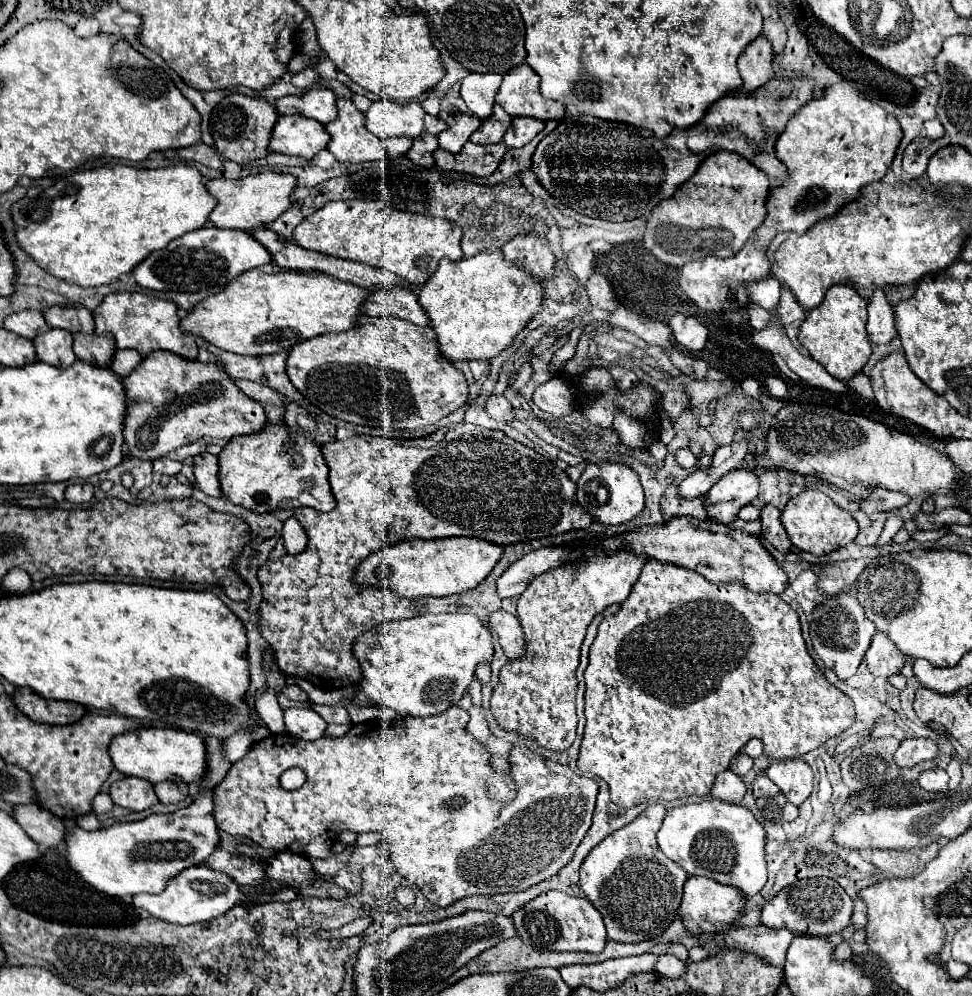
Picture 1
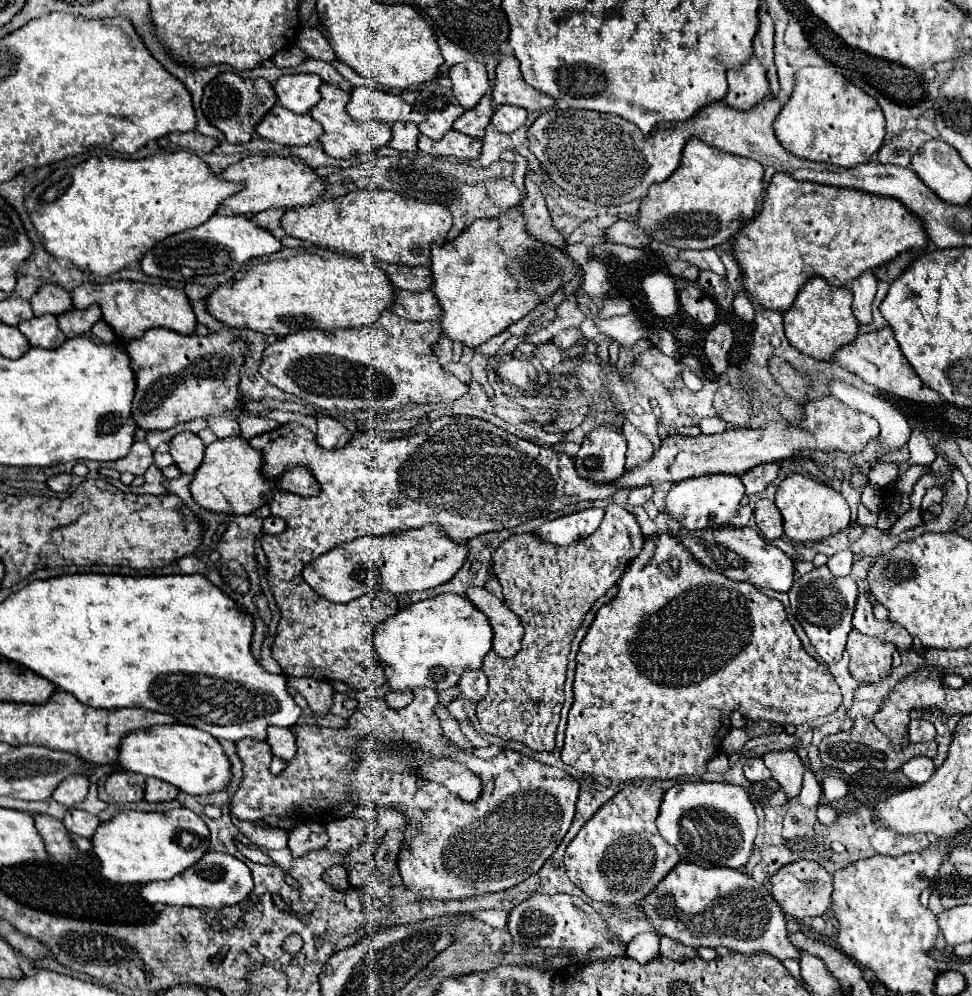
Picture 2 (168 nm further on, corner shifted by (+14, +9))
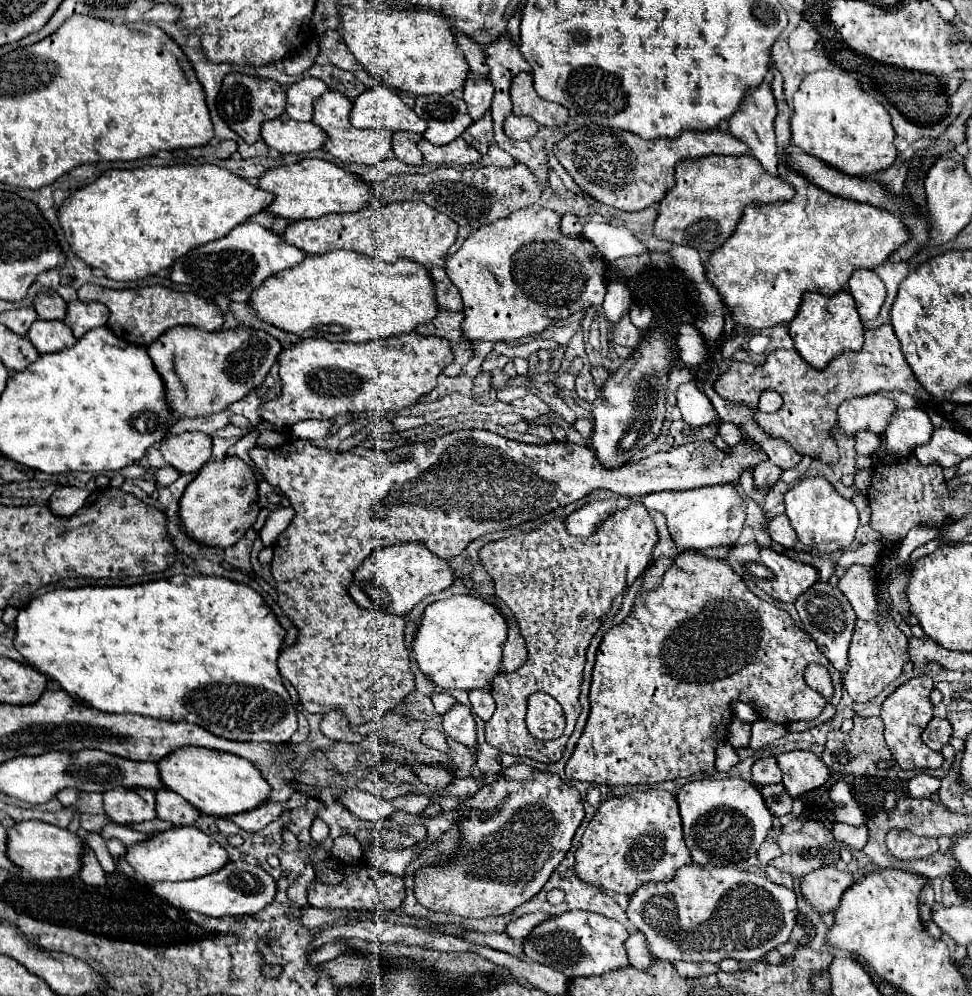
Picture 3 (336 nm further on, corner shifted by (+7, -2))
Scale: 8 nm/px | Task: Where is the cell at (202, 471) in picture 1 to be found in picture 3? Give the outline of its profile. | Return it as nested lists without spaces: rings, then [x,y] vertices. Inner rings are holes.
[[[181,433],[161,443],[161,453],[179,473],[193,473],[211,459],[211,437],[205,433]]]

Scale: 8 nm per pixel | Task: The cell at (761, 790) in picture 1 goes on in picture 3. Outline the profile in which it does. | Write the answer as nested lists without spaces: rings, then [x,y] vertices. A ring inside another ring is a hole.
[[[765,757],[753,763],[751,767],[751,775],[753,775],[753,783],[757,787],[763,785],[771,785],[771,783],[781,783],[781,771],[777,767],[775,757]]]

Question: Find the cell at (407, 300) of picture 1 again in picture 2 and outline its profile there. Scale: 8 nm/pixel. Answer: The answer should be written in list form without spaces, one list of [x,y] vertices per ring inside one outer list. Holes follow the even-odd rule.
[[[398,290],[392,312],[406,320],[424,322],[424,320],[438,320],[440,318],[440,304],[432,292],[408,292]]]

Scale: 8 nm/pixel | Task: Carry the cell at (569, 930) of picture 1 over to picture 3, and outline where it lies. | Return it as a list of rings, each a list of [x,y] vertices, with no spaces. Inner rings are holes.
[[[573,909],[539,923],[523,941],[523,949],[529,959],[561,971],[569,979],[595,977],[629,965],[625,949],[627,935],[629,935],[627,929],[615,919],[607,919],[591,911]]]

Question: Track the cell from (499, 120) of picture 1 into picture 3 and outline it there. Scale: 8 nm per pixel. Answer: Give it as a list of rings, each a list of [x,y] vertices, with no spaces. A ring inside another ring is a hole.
[[[487,111],[479,121],[473,121],[461,135],[469,145],[473,145],[479,153],[487,153],[493,145],[493,121],[491,111]]]

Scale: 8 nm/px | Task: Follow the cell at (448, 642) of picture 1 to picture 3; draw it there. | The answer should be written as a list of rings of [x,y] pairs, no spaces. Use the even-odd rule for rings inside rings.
[[[453,595],[443,601],[431,603],[421,617],[421,625],[413,637],[413,657],[417,661],[417,667],[433,685],[439,689],[489,689],[493,677],[499,673],[499,663],[503,657],[503,645],[507,637],[507,623],[497,609],[491,609],[489,603],[481,601],[473,595]]]

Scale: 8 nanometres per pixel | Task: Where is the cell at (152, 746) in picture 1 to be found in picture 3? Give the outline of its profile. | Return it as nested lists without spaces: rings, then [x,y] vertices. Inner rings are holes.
[[[187,745],[187,749],[177,749],[175,753],[171,753],[171,757],[161,757],[159,761],[155,761],[155,765],[159,765],[159,777],[163,785],[181,795],[205,815],[227,817],[251,811],[261,805],[271,791],[267,781],[249,761],[217,749],[199,749]]]

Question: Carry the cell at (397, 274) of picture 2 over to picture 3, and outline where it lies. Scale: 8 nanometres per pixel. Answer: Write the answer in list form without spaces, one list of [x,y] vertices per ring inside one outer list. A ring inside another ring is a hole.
[[[433,267],[433,269],[429,269],[429,275],[431,275],[433,287],[435,287],[435,301],[437,301],[439,309],[461,311],[461,307],[463,307],[461,295],[459,295],[457,287],[445,275],[445,269],[443,267]]]

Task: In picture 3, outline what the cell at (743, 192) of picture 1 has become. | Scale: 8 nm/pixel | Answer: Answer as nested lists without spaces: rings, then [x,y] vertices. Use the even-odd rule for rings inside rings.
[[[707,155],[699,159],[685,159],[675,169],[675,187],[659,205],[653,235],[677,245],[689,245],[697,251],[713,253],[713,249],[719,249],[735,233],[745,207],[789,201],[793,195],[795,189],[791,185],[779,177],[771,177],[751,155]]]

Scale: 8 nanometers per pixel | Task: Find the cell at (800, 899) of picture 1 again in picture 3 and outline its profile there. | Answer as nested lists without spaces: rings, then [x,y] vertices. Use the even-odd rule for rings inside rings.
[[[831,865],[821,867],[801,877],[801,895],[819,915],[825,915],[837,909],[843,891],[853,881],[855,877],[851,873],[837,871]]]

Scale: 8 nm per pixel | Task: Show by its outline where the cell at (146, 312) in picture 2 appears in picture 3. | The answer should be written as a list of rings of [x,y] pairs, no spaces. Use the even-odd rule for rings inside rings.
[[[83,285],[77,291],[77,295],[79,295],[79,301],[83,301],[83,303],[99,301],[99,303],[107,305],[107,309],[111,311],[107,327],[117,337],[121,337],[129,343],[135,343],[135,345],[143,345],[143,347],[149,347],[153,341],[159,339],[159,335],[163,335],[167,329],[177,327],[177,325],[199,327],[209,333],[219,331],[223,325],[223,313],[217,305],[213,305],[193,293],[179,293],[179,291],[171,291],[167,287],[159,287],[159,285],[121,289],[121,291],[105,289],[99,285]]]

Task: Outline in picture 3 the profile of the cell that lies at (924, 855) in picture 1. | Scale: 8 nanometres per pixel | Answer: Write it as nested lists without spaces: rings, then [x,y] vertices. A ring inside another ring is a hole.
[[[893,829],[887,833],[887,849],[895,859],[915,861],[931,857],[939,851],[939,845],[933,837],[917,837],[911,831]]]

